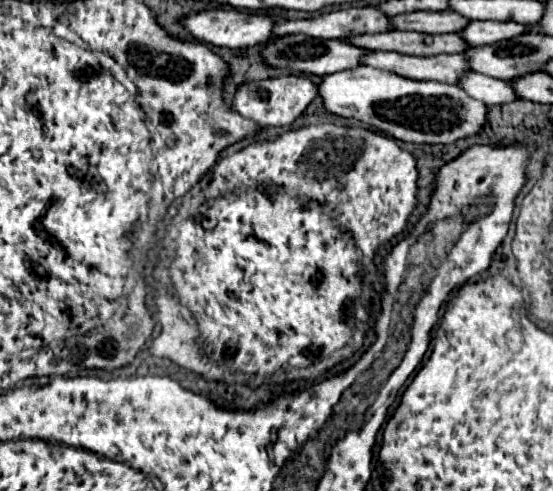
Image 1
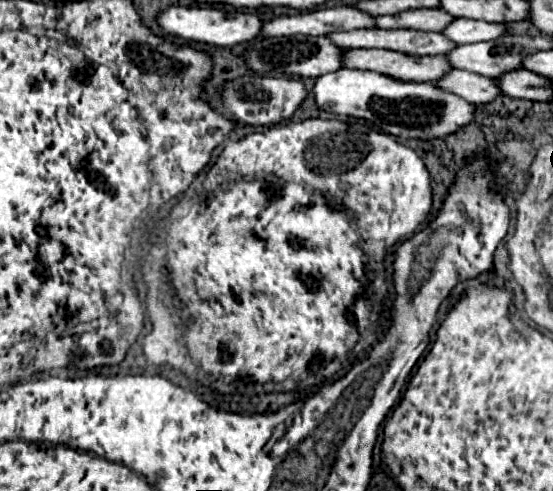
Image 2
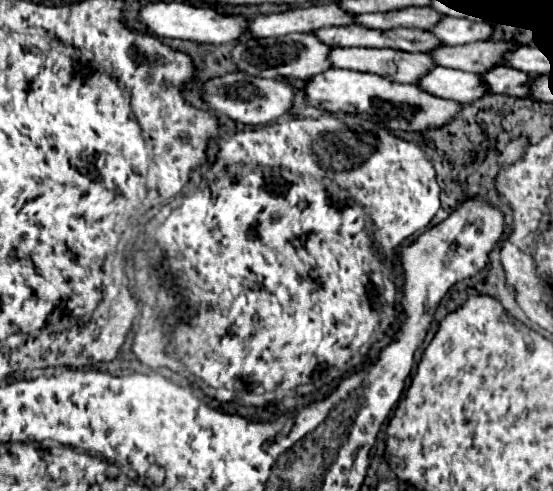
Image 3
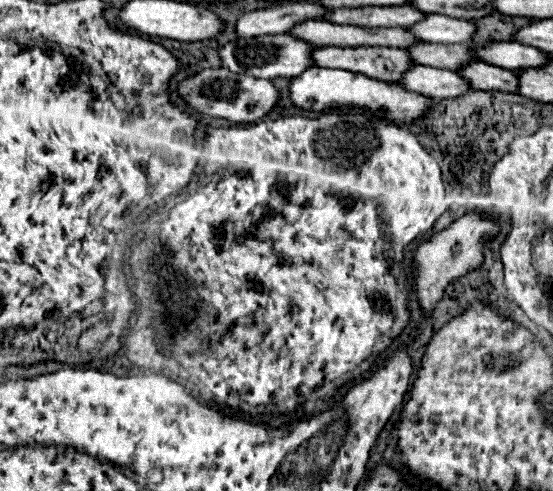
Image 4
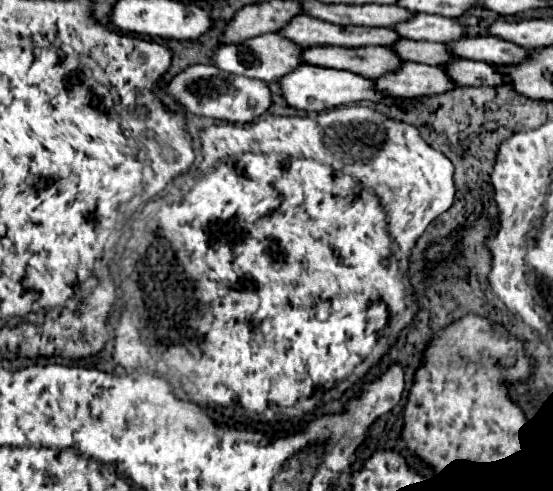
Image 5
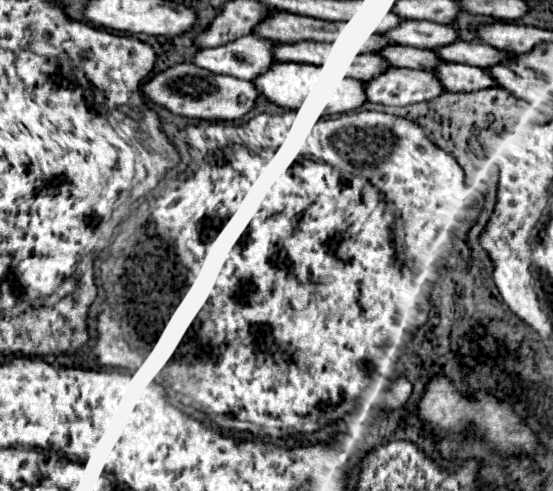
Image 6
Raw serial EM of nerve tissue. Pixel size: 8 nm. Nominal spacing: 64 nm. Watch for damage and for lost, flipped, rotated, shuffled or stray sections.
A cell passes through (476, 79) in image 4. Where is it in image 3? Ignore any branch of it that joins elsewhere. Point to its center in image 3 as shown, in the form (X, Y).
(507, 80)

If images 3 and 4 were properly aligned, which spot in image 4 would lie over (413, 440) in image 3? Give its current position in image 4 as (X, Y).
(416, 441)

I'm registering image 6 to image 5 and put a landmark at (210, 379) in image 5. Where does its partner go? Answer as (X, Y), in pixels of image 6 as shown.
(215, 386)

